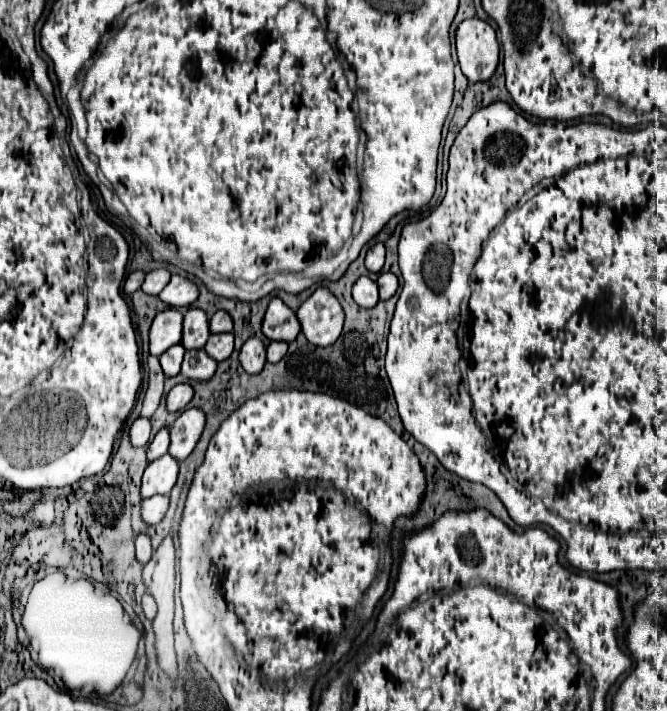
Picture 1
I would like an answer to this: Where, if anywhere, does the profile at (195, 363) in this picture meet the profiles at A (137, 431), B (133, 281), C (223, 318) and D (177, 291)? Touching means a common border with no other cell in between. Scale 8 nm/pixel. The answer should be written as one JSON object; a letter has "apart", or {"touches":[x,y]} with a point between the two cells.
{"A":"apart","B":"apart","C":"apart","D":"apart"}

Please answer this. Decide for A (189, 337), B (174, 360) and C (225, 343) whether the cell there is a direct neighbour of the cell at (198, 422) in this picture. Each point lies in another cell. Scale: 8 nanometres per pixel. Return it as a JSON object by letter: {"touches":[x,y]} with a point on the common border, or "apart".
{"A":"apart","B":"apart","C":"apart"}

